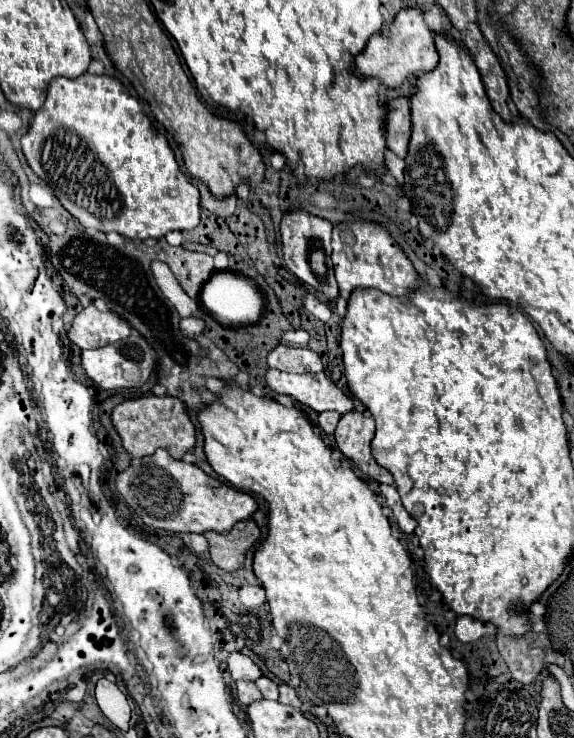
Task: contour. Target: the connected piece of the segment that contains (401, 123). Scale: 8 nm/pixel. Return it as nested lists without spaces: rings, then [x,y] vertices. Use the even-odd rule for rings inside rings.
[[[398,96],[388,104],[386,114],[386,146],[404,158],[410,140],[410,102],[406,96]]]

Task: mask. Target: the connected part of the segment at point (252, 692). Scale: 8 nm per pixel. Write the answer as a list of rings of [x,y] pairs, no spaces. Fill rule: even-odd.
[[[248,680],[236,682],[236,696],[238,696],[238,700],[240,700],[242,704],[250,704],[250,702],[262,698],[260,690],[256,688],[256,684],[254,684],[254,682],[248,682]]]

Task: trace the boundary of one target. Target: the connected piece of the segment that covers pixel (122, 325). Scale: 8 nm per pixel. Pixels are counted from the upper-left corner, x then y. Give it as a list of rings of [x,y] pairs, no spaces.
[[[94,304],[86,306],[72,322],[68,338],[78,348],[100,348],[130,336],[130,326],[118,314],[106,310],[100,312]]]

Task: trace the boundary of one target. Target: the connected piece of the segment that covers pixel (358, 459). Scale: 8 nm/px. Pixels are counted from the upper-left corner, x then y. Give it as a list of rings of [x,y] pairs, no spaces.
[[[362,412],[344,414],[334,432],[338,450],[346,458],[350,458],[362,470],[362,474],[370,476],[376,482],[392,484],[394,482],[392,474],[386,468],[378,466],[370,452],[372,436],[374,436],[374,418]]]

